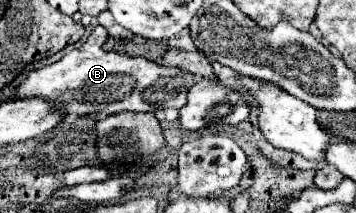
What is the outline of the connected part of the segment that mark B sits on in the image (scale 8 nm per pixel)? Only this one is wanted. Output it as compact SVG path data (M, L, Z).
M98 25L80 49L66 53L54 65L46 65L38 71L28 73L28 79L16 89L16 97L24 99L24 97L32 97L32 95L42 95L42 97L48 97L48 101L52 101L54 105L64 105L64 109L68 109L68 113L72 113L72 115L88 115L88 113L100 113L100 111L106 111L108 115L112 115L112 113L120 113L120 111L148 111L148 109L156 111L156 109L168 109L168 107L180 109L186 105L186 101L188 101L186 95L188 95L190 87L194 85L192 73L182 71L178 67L158 65L144 57L126 57L120 53L108 53L103 49L106 39L108 39L106 29Z

